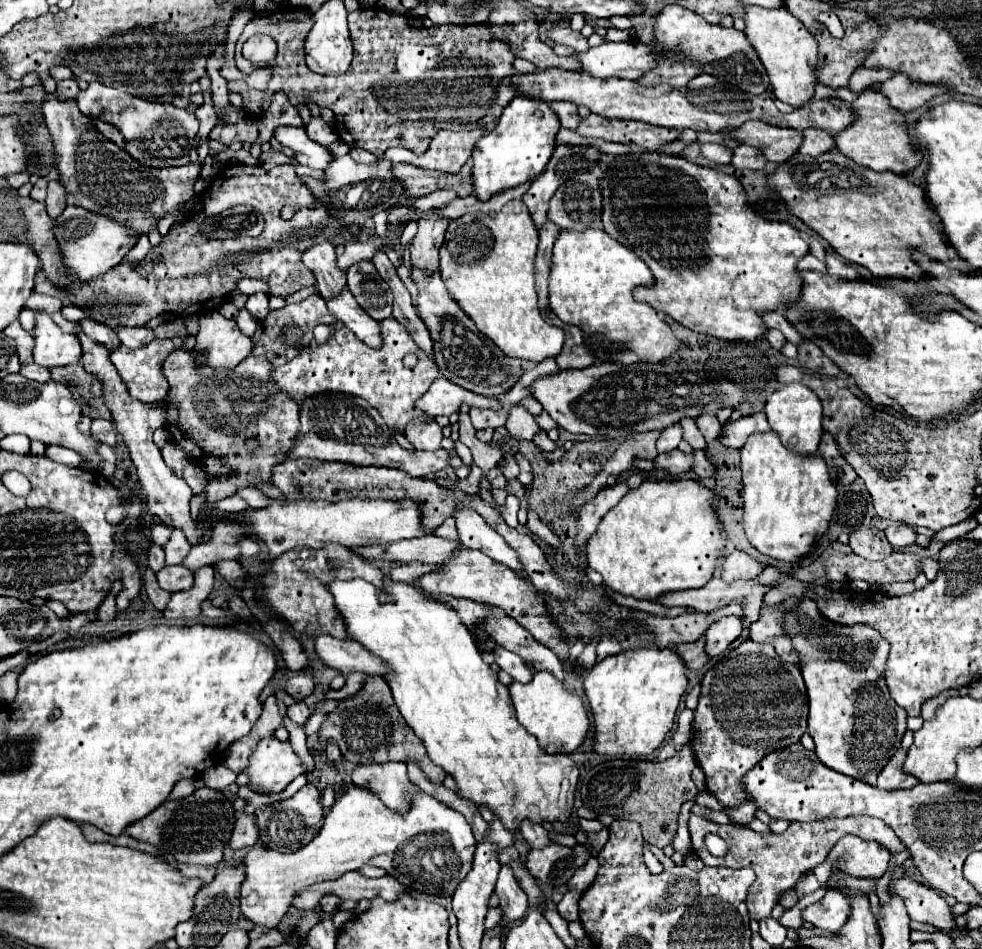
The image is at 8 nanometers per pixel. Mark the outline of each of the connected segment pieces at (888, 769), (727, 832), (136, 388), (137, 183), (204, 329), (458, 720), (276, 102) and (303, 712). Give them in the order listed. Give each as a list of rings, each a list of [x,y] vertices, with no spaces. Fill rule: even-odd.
[[[899,748],[895,752],[895,756],[887,762],[887,766],[879,772],[877,778],[877,788],[881,790],[895,790],[895,788],[911,788],[915,784],[919,784],[919,780],[915,780],[915,776],[903,772],[903,760],[905,760],[907,750]]]
[[[695,814],[689,816],[687,826],[691,832],[693,852],[703,860],[705,866],[727,866],[727,868],[749,866],[755,870],[757,880],[753,882],[745,901],[747,908],[749,908],[749,916],[755,920],[771,916],[771,910],[779,902],[781,894],[785,890],[795,888],[797,880],[805,872],[813,870],[819,862],[823,862],[827,858],[829,850],[835,846],[835,842],[845,834],[855,834],[855,836],[865,838],[865,840],[875,840],[875,842],[887,846],[891,854],[907,850],[889,826],[885,826],[881,820],[871,818],[871,816],[831,818],[831,820],[823,820],[823,822],[791,822],[783,834],[773,834],[773,832],[759,834],[759,832],[753,832],[749,826],[723,826],[723,824],[715,824],[715,822],[709,822],[705,818],[699,818]],[[707,832],[713,832],[713,834],[719,834],[721,838],[725,838],[725,842],[729,844],[727,856],[717,858],[717,856],[711,856],[707,852],[707,848],[703,844],[703,836]]]
[[[169,338],[169,340],[153,340],[147,346],[137,348],[137,350],[131,350],[123,344],[117,346],[115,350],[111,350],[111,362],[113,362],[117,374],[121,376],[123,384],[127,386],[129,396],[135,400],[141,400],[141,402],[149,402],[149,404],[163,402],[163,396],[167,396],[167,392],[169,392],[169,384],[163,376],[163,360],[169,356],[169,352],[173,352],[181,346],[183,346],[181,338]]]
[[[47,94],[47,100],[43,102],[43,118],[49,128],[49,134],[55,144],[55,168],[59,172],[61,184],[67,190],[67,204],[87,208],[89,212],[101,214],[101,216],[111,216],[111,220],[119,220],[135,232],[135,238],[149,234],[157,230],[157,220],[165,218],[171,214],[175,208],[183,206],[195,192],[193,192],[193,182],[201,172],[201,164],[192,163],[177,168],[147,168],[139,164],[135,158],[129,156],[123,148],[119,148],[115,142],[107,140],[93,124],[91,120],[81,114],[77,108],[77,102],[71,98],[61,98],[57,94]]]
[[[211,312],[199,318],[201,326],[197,332],[197,342],[191,354],[197,364],[205,364],[213,370],[233,370],[241,360],[251,354],[253,342],[243,336],[235,320],[227,320],[219,312]]]
[[[383,576],[383,590],[361,578],[331,580],[325,586],[335,598],[347,636],[379,656],[389,668],[383,678],[393,692],[401,716],[425,744],[431,762],[457,780],[459,796],[465,796],[475,804],[487,804],[493,812],[499,812],[497,816],[507,828],[515,830],[523,818],[541,824],[543,820],[565,822],[571,816],[573,794],[579,778],[575,762],[565,754],[543,752],[537,740],[517,722],[507,686],[503,686],[489,664],[481,660],[475,640],[453,608],[447,608],[441,598],[423,594],[415,586],[395,582],[389,576]],[[381,594],[391,596],[393,602],[383,604],[379,600]]]
[[[277,92],[271,100],[271,106],[267,112],[255,122],[259,128],[259,140],[251,148],[251,156],[259,158],[261,154],[261,144],[269,142],[273,138],[273,132],[277,126],[301,126],[301,116],[297,108],[287,100],[285,94]]]
[[[299,702],[299,704],[293,704],[287,708],[287,716],[295,722],[295,724],[305,724],[307,718],[311,716],[311,710],[307,708],[305,702]]]

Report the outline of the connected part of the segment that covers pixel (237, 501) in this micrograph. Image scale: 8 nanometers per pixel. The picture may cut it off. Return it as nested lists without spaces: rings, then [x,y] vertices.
[[[236,495],[227,497],[221,501],[218,501],[214,505],[214,508],[216,510],[219,510],[222,512],[228,512],[228,513],[239,513],[248,507],[249,506],[245,502],[245,500]]]

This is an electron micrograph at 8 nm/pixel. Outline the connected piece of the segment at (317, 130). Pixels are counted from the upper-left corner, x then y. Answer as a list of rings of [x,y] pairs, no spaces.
[[[311,118],[309,124],[305,126],[305,130],[307,130],[307,136],[321,146],[329,146],[331,142],[339,140],[339,134],[331,126],[327,126],[323,122],[323,118]]]

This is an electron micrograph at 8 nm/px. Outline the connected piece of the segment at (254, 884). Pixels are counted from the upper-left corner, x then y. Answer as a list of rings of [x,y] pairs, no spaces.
[[[351,786],[341,798],[337,798],[333,808],[325,816],[319,834],[307,846],[289,854],[275,852],[261,844],[255,844],[253,848],[247,850],[243,858],[245,880],[241,884],[241,912],[253,924],[263,924],[269,928],[277,926],[299,890],[313,886],[317,882],[335,880],[337,876],[349,870],[357,870],[363,864],[383,868],[389,876],[395,876],[401,884],[407,884],[415,894],[423,894],[423,896],[445,894],[451,898],[455,888],[463,882],[463,878],[469,872],[469,848],[475,848],[475,838],[465,816],[437,802],[429,794],[419,792],[411,804],[409,814],[403,818],[403,816],[397,816],[393,810],[389,810],[373,792]]]

